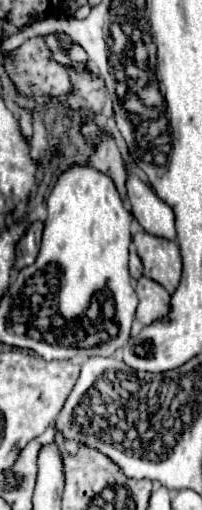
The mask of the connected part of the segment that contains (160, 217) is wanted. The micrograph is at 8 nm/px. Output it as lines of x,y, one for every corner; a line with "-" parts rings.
129,174
127,180
127,200
131,206
131,214
149,234
175,240
173,210
135,174

